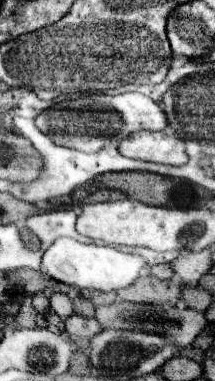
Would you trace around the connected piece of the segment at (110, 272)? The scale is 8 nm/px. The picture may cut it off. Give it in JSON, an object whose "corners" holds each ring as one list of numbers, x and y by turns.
{"corners":[[59,238,55,240,43,254,41,270,47,272,53,280,65,282,69,286,75,286,79,290,121,290,135,282,135,278,145,276,149,266,143,256,123,252,115,246,97,246,97,244,81,244,73,238]]}

